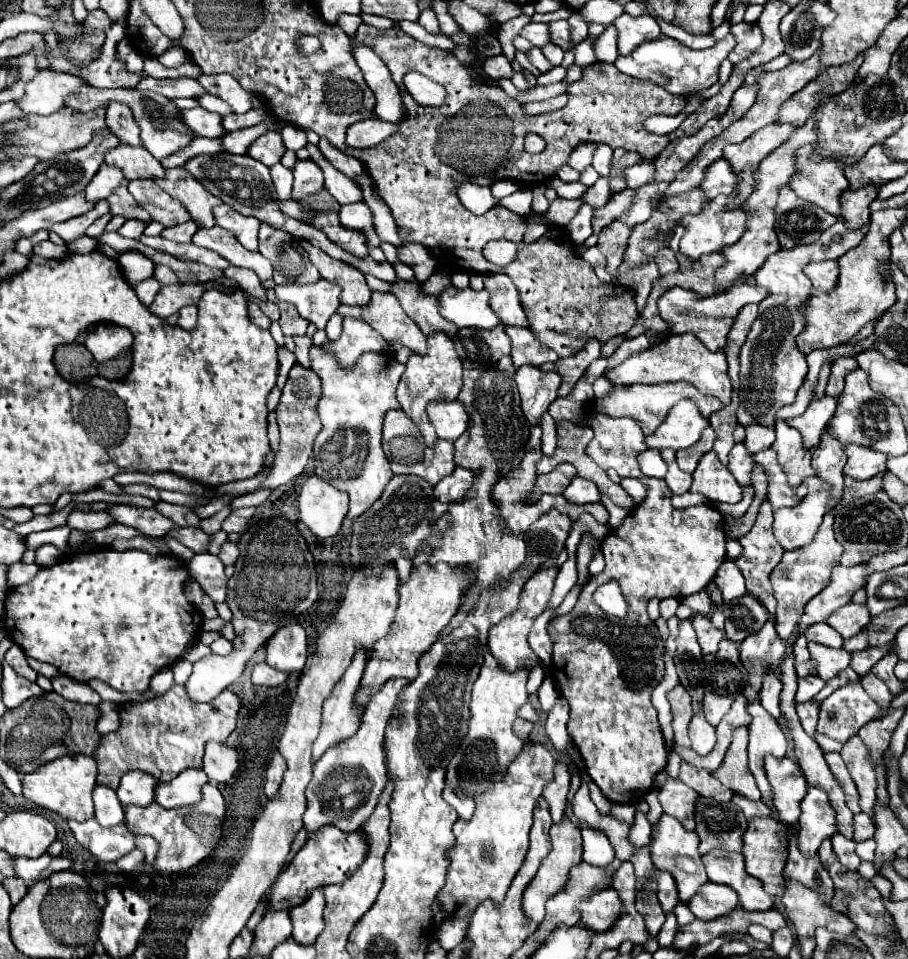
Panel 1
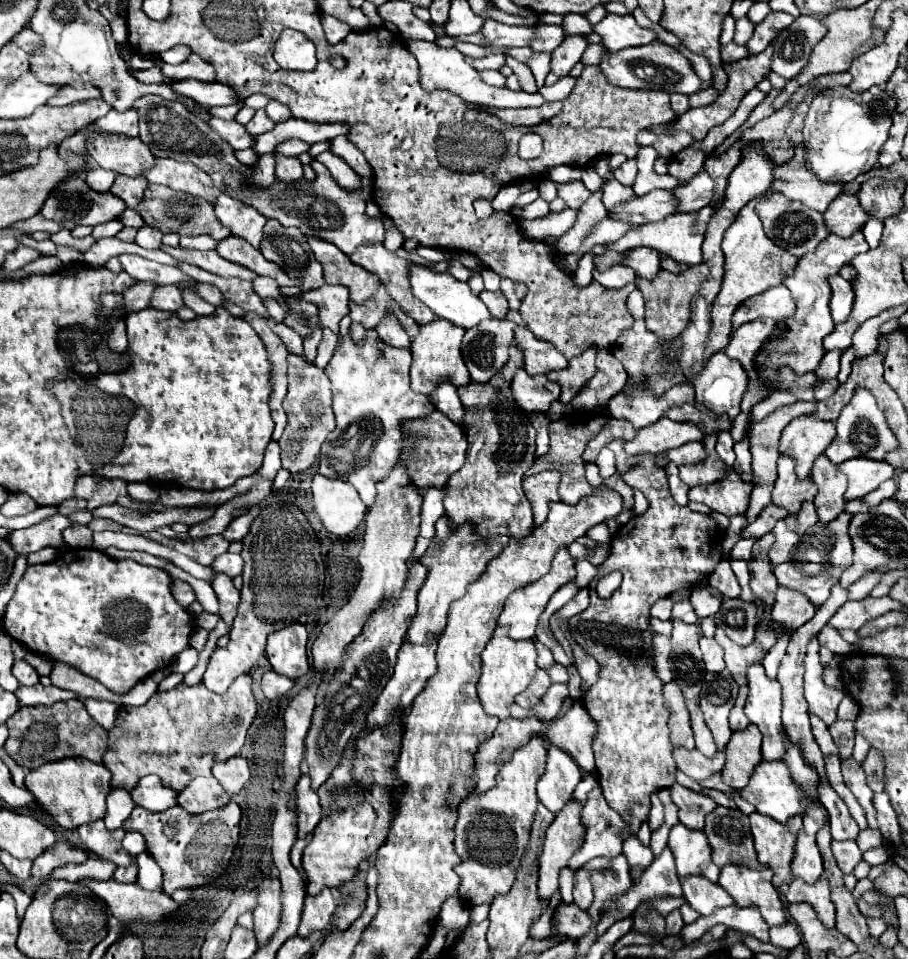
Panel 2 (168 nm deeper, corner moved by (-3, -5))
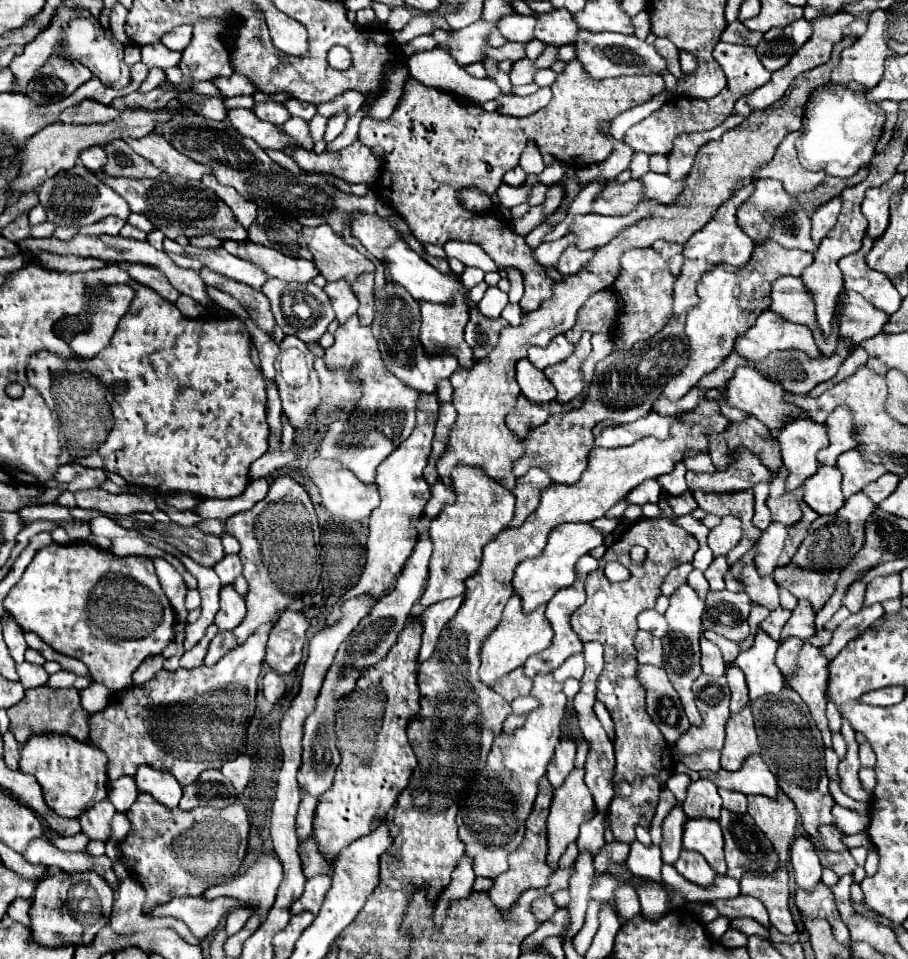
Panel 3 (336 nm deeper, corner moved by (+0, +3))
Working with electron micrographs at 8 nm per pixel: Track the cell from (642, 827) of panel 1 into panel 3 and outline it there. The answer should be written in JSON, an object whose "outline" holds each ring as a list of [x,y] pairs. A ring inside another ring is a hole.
{"outline":[[[632,841],[630,855],[624,865],[634,877],[646,877],[656,881],[656,877],[660,877],[660,867],[662,867],[660,847],[658,845],[646,847],[640,841]]]}

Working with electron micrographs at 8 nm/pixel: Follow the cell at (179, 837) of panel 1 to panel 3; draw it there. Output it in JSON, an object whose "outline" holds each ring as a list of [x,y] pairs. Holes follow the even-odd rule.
{"outline":[[[140,793],[126,815],[132,829],[118,849],[122,863],[132,869],[138,883],[146,889],[144,909],[160,901],[170,901],[172,897],[202,895],[206,887],[228,883],[244,859],[250,825],[240,803],[224,809],[196,807],[182,811],[180,807],[166,809],[150,795]]]}

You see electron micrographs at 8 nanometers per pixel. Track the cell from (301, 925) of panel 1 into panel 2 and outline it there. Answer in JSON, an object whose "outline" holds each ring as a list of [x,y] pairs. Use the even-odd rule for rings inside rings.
{"outline":[[[323,889],[319,895],[305,897],[305,909],[299,925],[299,935],[305,937],[311,931],[325,931],[329,927],[331,915],[337,909],[339,903],[339,891],[337,889]]]}

